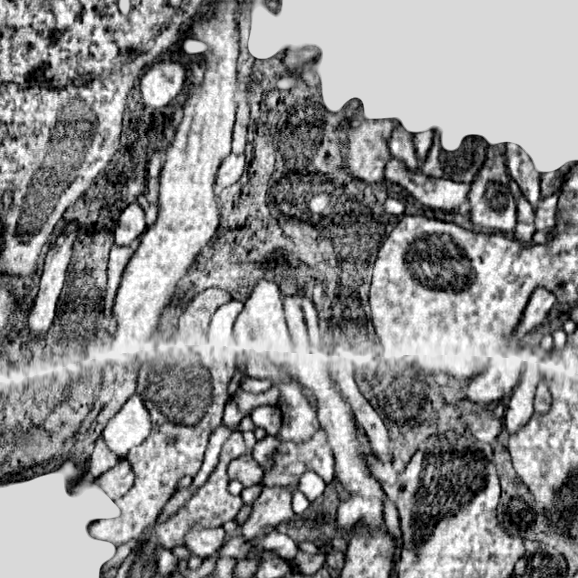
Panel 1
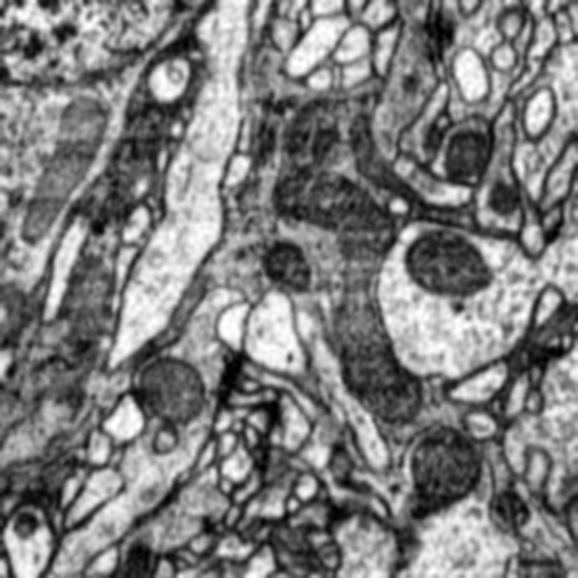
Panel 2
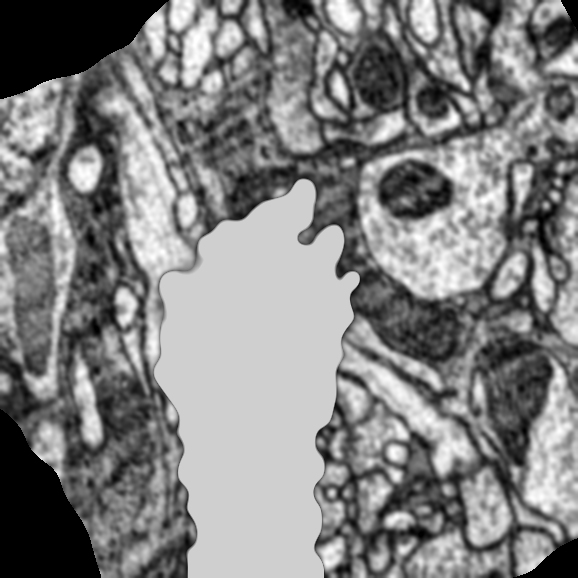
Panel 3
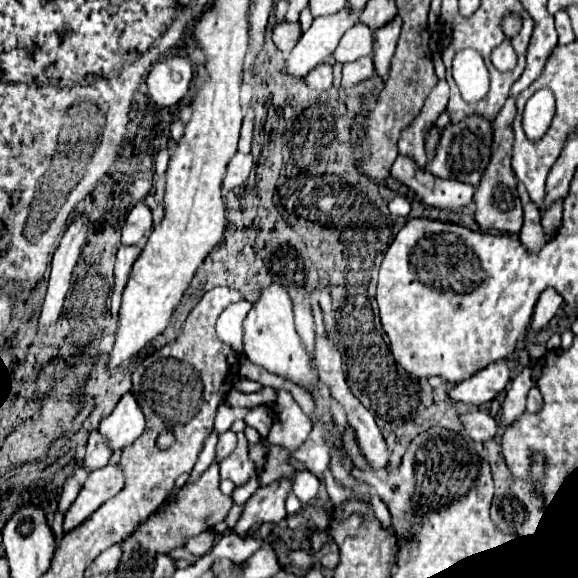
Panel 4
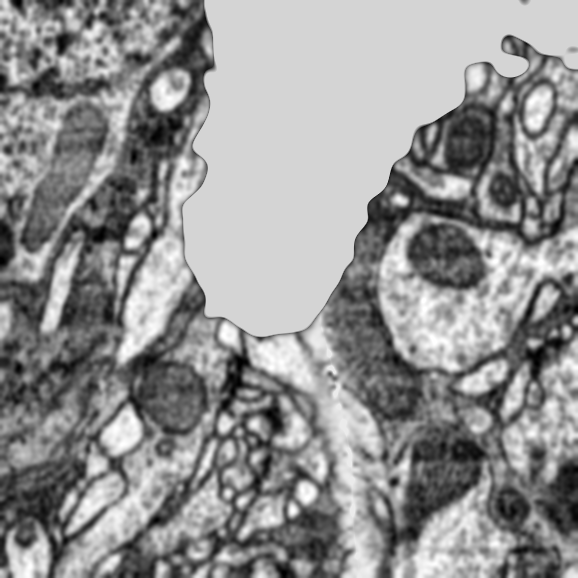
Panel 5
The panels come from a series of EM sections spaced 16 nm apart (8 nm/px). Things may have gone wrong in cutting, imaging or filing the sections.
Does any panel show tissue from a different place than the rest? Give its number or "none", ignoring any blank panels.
none

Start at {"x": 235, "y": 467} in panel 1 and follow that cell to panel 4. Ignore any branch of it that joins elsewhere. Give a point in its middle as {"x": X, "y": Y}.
{"x": 239, "y": 467}

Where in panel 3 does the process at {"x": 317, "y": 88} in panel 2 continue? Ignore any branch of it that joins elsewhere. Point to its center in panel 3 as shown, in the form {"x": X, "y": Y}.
{"x": 214, "y": 83}

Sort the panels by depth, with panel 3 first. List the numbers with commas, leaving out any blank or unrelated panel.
3, 1, 5, 4, 2

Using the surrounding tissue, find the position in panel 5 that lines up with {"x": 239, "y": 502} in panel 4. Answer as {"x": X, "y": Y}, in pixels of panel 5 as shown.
{"x": 240, "y": 509}

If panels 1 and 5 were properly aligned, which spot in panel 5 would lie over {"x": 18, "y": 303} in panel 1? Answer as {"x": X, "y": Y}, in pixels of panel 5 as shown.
{"x": 26, "y": 310}

